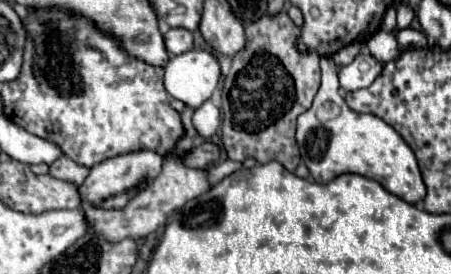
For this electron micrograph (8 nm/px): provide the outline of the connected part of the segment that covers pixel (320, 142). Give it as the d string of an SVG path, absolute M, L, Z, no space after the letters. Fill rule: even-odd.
M321 57L321 75L321 87L313 99L313 105L297 117L297 145L301 159L311 171L313 179L317 183L327 183L341 173L359 173L377 179L385 189L389 189L389 193L401 197L407 203L423 201L425 183L421 179L415 155L401 139L401 135L397 135L397 131L377 115L355 113L347 107L345 99L339 95L337 65L331 57ZM327 101L331 101L331 105L337 107L339 113L327 121L321 121L315 111L319 111Z

